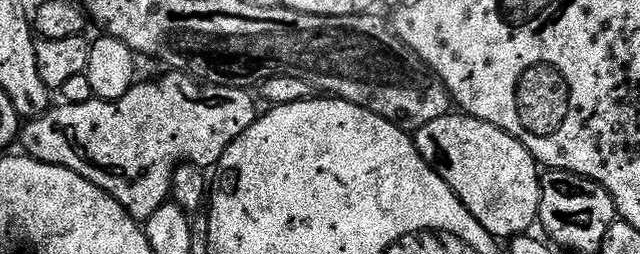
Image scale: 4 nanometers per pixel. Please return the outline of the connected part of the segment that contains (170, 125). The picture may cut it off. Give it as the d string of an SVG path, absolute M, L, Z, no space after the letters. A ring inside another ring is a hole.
M168 72L157 82L137 81L126 96L113 102L94 96L82 104L53 105L41 118L29 118L23 123L18 142L24 145L23 153L27 157L78 172L78 176L114 196L135 222L143 224L169 201L172 177L182 163L192 162L201 168L215 167L226 148L230 148L230 144L256 121L254 102L253 95L239 86L210 86L187 74Z

